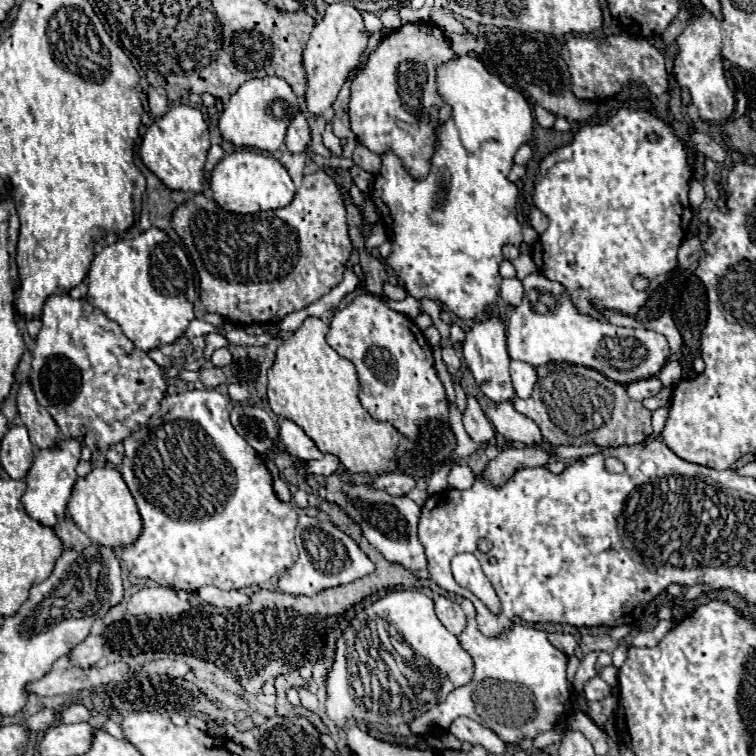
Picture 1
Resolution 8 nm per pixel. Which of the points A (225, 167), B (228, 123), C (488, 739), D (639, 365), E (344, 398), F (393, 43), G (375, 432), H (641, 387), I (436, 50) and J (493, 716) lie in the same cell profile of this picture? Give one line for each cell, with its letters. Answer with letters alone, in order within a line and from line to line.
A
B
C
D
E G
F I
H
J

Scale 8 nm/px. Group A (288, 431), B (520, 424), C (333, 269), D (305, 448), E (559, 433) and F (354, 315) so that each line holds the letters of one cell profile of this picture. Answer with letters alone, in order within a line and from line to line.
A D
B
C
E
F

